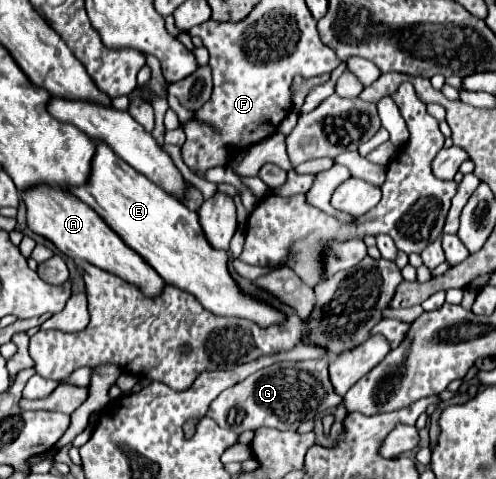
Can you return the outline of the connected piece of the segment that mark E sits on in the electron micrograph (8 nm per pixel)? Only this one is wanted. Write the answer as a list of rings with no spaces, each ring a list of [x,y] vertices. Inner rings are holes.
[[[97,141],[93,175],[89,175],[89,183],[85,183],[85,187],[77,187],[73,195],[95,209],[99,217],[125,241],[125,245],[141,255],[165,283],[195,295],[211,313],[251,319],[261,327],[281,323],[285,319],[281,311],[239,291],[227,271],[227,253],[217,251],[207,243],[197,213],[189,211],[167,191],[161,191],[155,183],[149,183],[145,175],[137,175],[137,171],[127,163],[121,163],[105,143]]]

